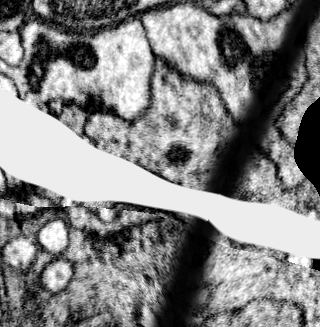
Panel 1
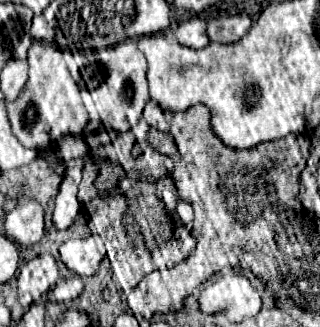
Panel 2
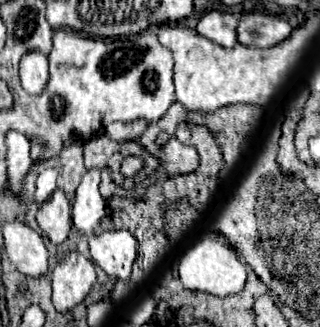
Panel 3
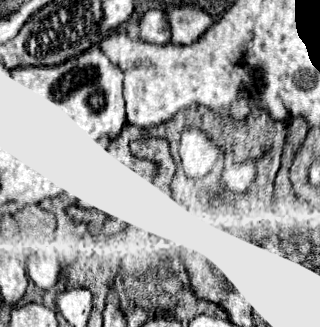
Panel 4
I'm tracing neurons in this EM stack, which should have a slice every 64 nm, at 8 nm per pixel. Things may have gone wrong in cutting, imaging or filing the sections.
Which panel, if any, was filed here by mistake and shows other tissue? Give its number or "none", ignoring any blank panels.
none

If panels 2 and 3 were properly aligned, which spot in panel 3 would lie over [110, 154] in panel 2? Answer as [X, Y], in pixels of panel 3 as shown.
[131, 144]

